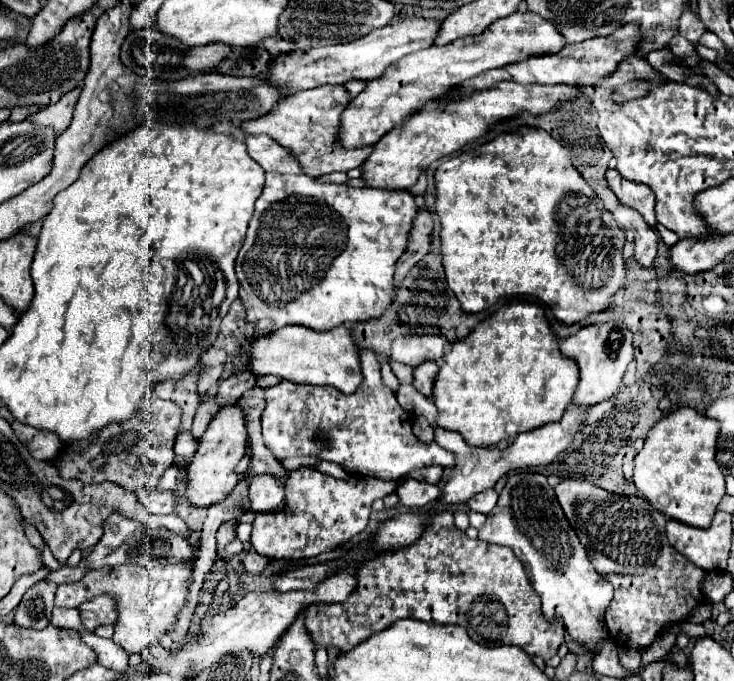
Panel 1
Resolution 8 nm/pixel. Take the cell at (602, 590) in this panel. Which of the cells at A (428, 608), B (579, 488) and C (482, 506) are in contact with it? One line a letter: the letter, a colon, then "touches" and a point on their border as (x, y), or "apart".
A: touches (528, 580)
B: touches (588, 559)
C: touches (495, 505)

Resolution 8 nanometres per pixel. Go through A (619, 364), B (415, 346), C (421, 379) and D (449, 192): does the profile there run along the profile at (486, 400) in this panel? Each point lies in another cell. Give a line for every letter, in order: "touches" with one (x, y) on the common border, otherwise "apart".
A: touches (574, 363)
B: touches (444, 354)
C: touches (433, 379)
D: touches (541, 303)

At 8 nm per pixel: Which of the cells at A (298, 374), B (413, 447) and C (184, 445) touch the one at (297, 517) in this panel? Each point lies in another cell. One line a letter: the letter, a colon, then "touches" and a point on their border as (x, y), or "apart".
A: apart
B: touches (374, 476)
C: apart

